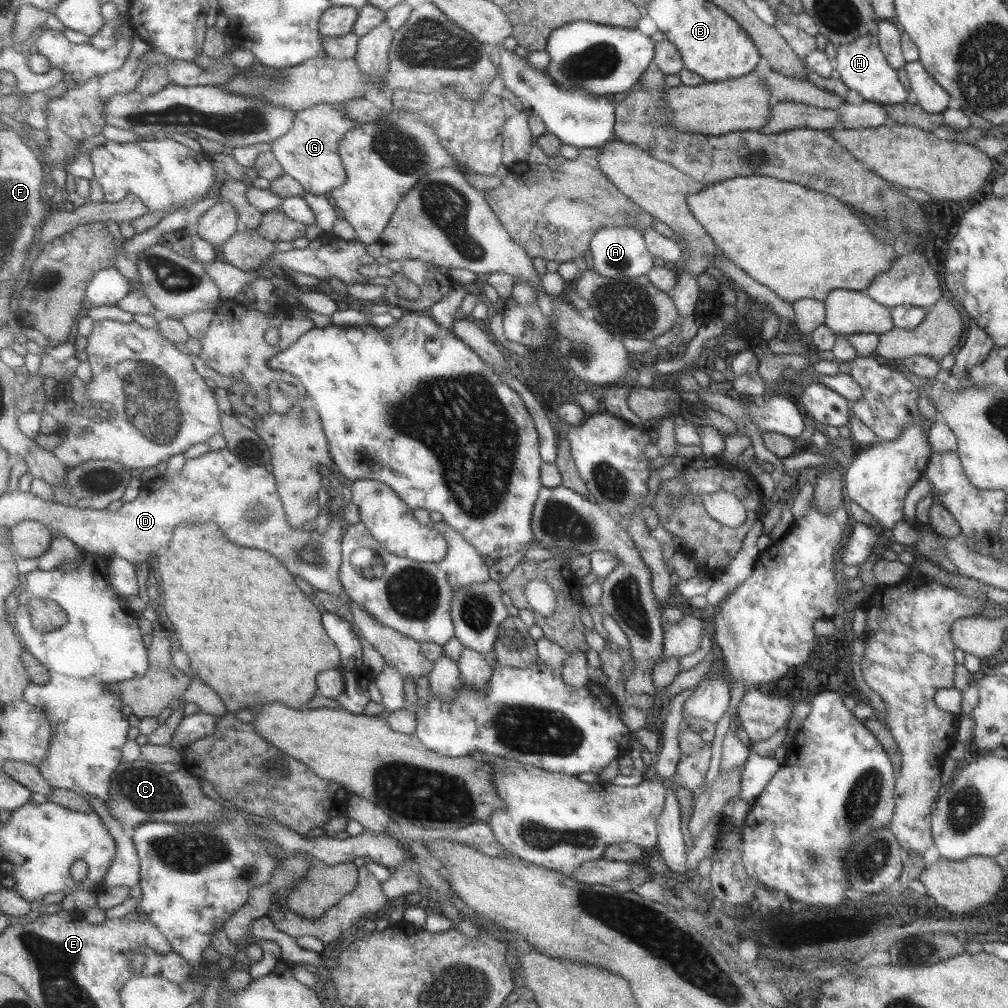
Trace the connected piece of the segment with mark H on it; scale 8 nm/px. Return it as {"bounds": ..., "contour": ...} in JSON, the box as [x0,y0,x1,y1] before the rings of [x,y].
{"bounds":[835,35,908,104],"contour":[[[863,35],[854,41],[836,46],[835,67],[839,79],[849,90],[855,90],[865,101],[882,104],[899,104],[908,100],[905,86],[897,79],[897,71],[887,65],[879,49],[878,38],[873,35]]]}

